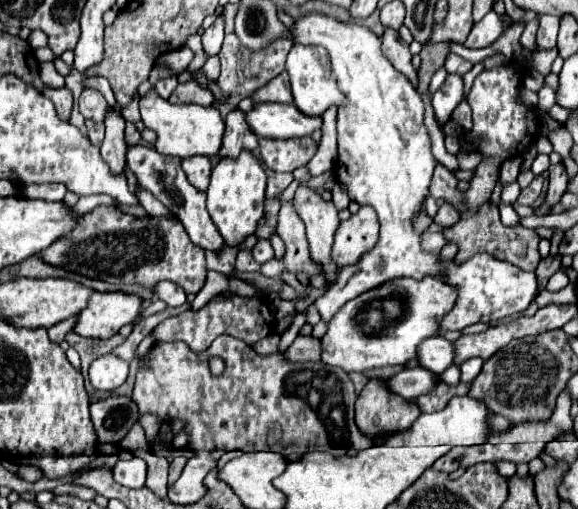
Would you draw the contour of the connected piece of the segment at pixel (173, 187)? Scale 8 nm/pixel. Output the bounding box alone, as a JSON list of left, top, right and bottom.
[126,144,224,250]

